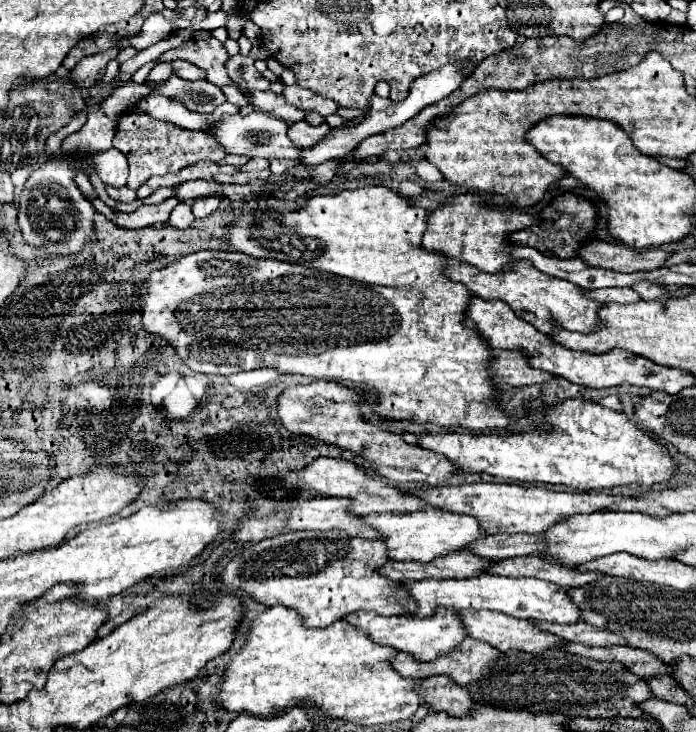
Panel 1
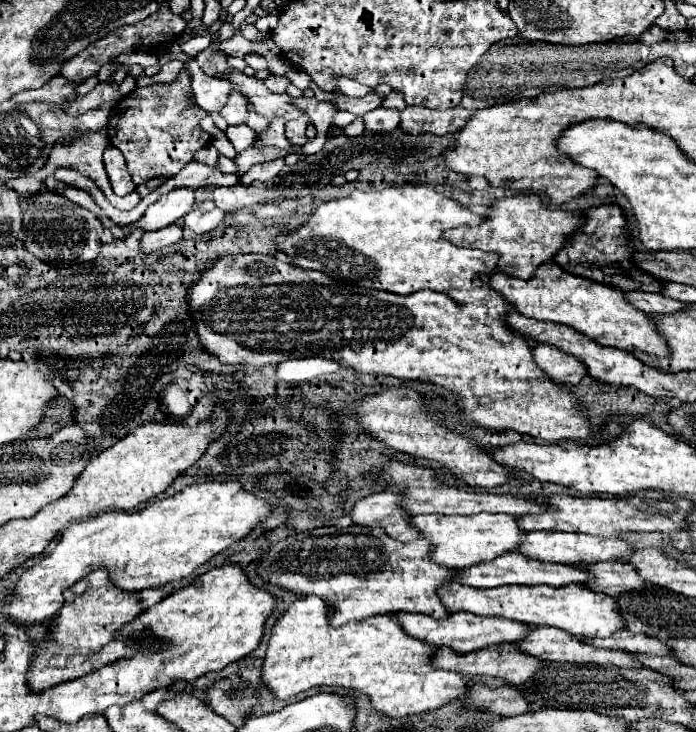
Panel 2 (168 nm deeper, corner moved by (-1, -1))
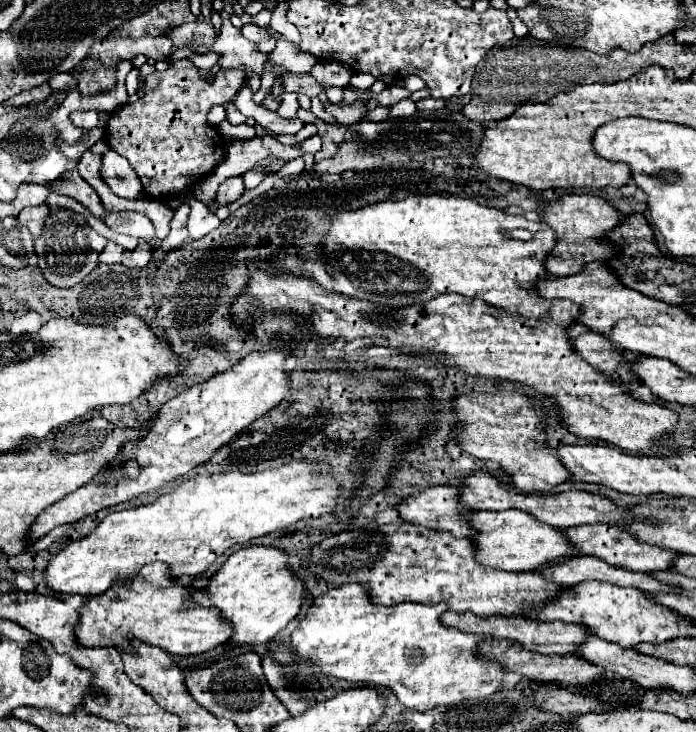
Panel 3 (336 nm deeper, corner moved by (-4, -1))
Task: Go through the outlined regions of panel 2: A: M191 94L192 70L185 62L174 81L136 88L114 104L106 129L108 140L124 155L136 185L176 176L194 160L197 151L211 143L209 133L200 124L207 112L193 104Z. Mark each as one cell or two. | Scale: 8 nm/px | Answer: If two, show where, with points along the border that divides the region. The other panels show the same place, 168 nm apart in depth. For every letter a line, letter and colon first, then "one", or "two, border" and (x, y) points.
A: one

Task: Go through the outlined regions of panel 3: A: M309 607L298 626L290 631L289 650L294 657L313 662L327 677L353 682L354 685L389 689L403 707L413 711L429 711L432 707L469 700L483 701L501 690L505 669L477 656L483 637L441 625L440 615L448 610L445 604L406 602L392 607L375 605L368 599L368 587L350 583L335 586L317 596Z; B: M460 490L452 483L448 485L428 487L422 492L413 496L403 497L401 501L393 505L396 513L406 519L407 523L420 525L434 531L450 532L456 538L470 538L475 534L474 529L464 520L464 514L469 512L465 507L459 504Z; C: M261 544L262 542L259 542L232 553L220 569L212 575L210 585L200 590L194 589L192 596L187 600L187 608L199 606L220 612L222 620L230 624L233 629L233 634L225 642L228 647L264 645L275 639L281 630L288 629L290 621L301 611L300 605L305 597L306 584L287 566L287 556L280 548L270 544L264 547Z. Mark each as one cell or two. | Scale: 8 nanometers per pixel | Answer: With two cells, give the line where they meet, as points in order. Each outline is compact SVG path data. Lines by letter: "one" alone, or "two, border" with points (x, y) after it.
A: one
B: one
C: one

